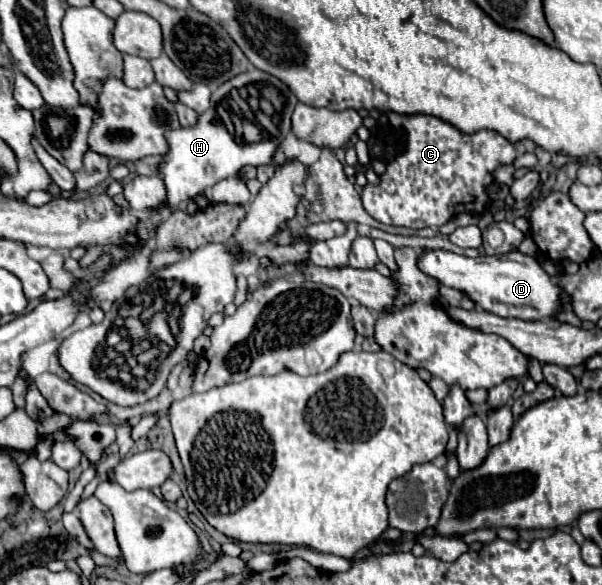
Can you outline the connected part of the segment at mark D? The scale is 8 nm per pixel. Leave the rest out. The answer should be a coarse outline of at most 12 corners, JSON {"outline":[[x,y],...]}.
{"outline":[[424,249],[418,267],[480,309],[524,321],[566,297],[520,251]]}

